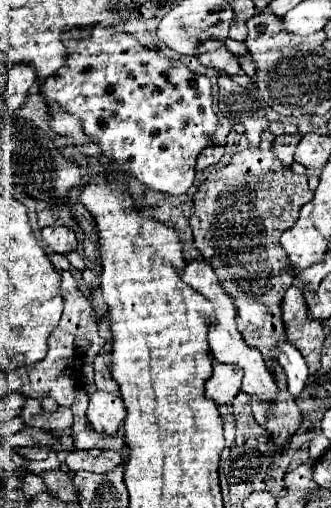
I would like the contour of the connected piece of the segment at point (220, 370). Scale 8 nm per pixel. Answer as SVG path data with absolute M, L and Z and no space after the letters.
M212 362L214 374L206 382L206 398L216 404L232 404L242 384L242 370L236 366L224 366L220 362Z

